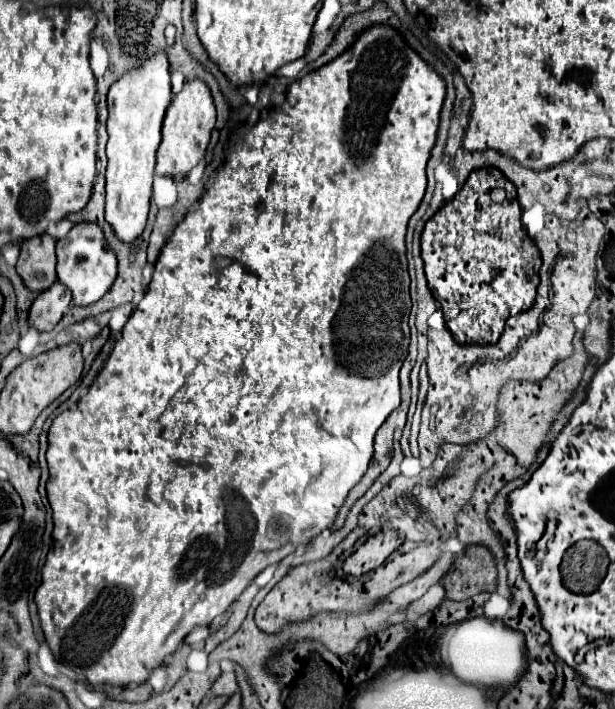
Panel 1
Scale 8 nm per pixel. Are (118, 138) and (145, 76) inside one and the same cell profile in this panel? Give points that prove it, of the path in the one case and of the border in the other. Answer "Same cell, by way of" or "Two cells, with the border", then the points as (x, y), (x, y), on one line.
Same cell, by way of (129, 107)

